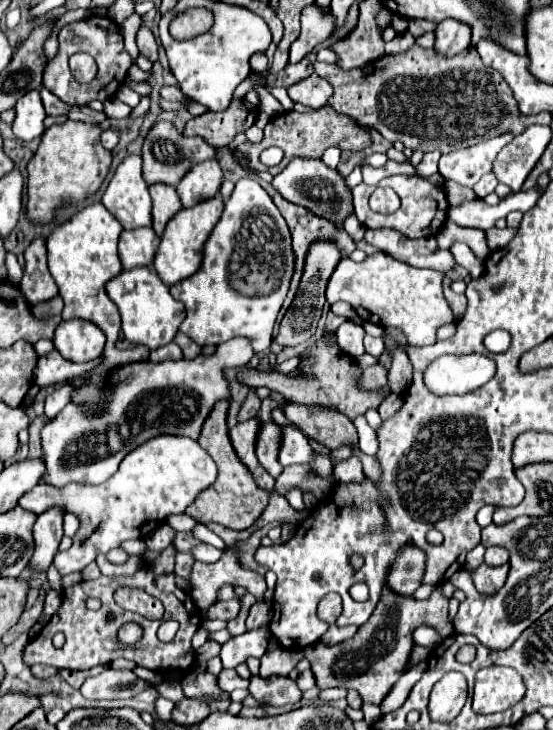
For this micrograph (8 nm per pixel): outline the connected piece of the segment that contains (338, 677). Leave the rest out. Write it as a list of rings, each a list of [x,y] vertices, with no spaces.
[[[386,587],[372,617],[360,627],[360,631],[352,639],[332,647],[316,643],[304,649],[306,659],[312,663],[316,685],[320,689],[328,687],[356,689],[362,695],[364,703],[380,705],[382,699],[394,687],[394,683],[400,679],[400,675],[408,669],[406,665],[416,645],[412,633],[420,625],[434,625],[440,629],[444,637],[454,633],[454,627],[448,621],[448,599],[444,597],[442,589],[434,587],[428,599],[416,601],[414,597],[400,597]]]

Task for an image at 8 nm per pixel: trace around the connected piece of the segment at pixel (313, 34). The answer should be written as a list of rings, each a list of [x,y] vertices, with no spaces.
[[[312,3],[306,5],[306,9],[302,9],[300,23],[302,33],[290,47],[290,63],[298,63],[308,51],[322,43],[334,31],[336,17],[332,15],[332,11],[324,11],[318,3]]]

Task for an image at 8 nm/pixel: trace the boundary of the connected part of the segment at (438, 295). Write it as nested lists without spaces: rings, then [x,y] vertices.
[[[382,251],[368,255],[360,263],[344,257],[328,281],[326,299],[330,305],[346,301],[364,321],[376,323],[384,329],[402,329],[410,347],[424,347],[434,345],[436,329],[454,319],[442,295],[442,277],[444,273],[440,271],[410,267],[408,263],[402,263]]]

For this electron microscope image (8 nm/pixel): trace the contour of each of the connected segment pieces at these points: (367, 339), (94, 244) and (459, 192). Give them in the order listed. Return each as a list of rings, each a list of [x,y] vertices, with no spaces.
[[[368,334],[365,335],[363,344],[365,351],[375,357],[379,357],[385,349],[385,345],[381,337],[375,338]]]
[[[92,203],[84,209],[80,209],[78,213],[74,213],[70,217],[70,221],[58,225],[46,237],[48,267],[50,267],[50,273],[60,289],[60,295],[64,299],[62,319],[80,317],[80,319],[92,321],[94,325],[98,325],[104,331],[104,335],[108,339],[104,363],[98,369],[82,375],[82,379],[88,379],[92,373],[102,373],[114,365],[126,365],[126,363],[149,359],[150,350],[143,345],[127,350],[116,349],[116,339],[120,333],[120,315],[118,315],[118,307],[106,295],[104,285],[106,285],[106,281],[110,281],[112,277],[116,277],[122,271],[120,257],[118,257],[120,233],[122,233],[122,225],[116,221],[116,217],[112,217],[112,213],[108,213],[108,209],[104,209],[102,203]]]
[[[446,181],[446,183],[444,183],[444,189],[446,189],[446,193],[448,193],[448,201],[450,201],[452,207],[456,207],[456,205],[462,203],[462,201],[472,201],[472,199],[476,199],[476,193],[474,193],[472,189],[462,187],[460,183],[454,183],[454,181]]]

